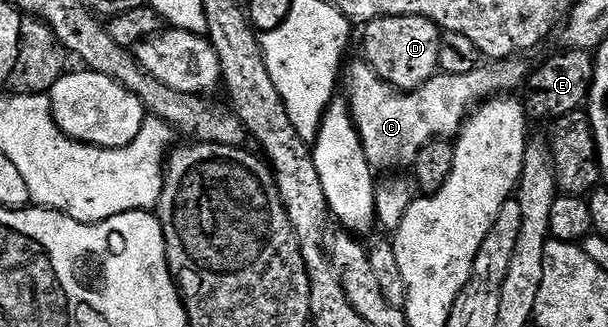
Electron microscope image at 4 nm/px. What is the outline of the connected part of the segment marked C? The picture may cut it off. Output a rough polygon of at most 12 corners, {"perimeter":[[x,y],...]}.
{"perimeter":[[521,61],[393,88],[348,66],[349,112],[374,171],[408,170],[474,107],[526,80]]}

